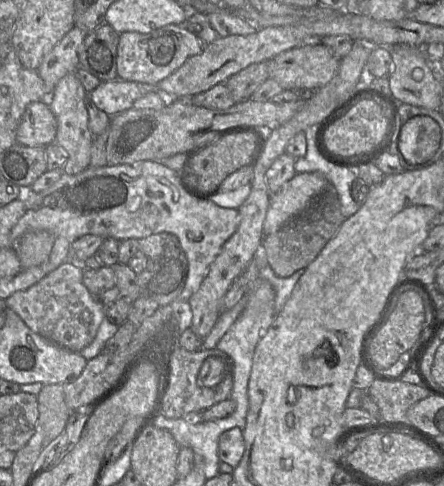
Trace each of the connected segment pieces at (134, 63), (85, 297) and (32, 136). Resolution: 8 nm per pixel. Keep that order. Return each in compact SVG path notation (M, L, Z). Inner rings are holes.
M166 25L150 33L123 32L119 35L117 46L117 77L125 81L157 85L160 81L175 72L190 57L200 54L204 46L203 41L188 31L183 25Z
M65 262L26 290L5 299L27 327L44 339L73 352L80 352L95 337L104 318L104 306L84 286L83 270Z
M44 101L28 104L16 131L16 143L28 147L46 147L55 143L57 119Z

